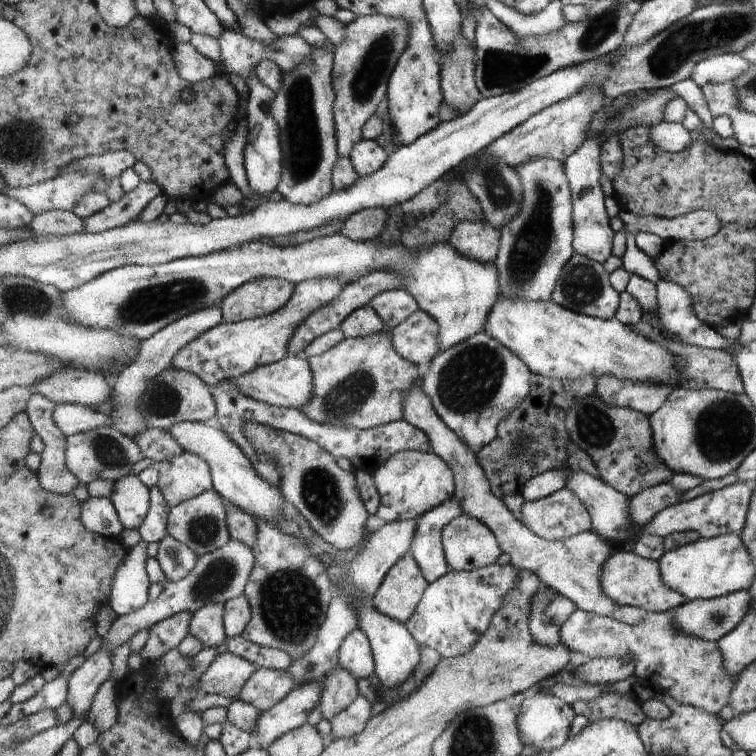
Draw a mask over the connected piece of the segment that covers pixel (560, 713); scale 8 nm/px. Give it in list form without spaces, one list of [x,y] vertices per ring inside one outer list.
[[[542,691],[532,698],[524,699],[517,711],[521,740],[527,749],[537,752],[563,748],[571,736],[572,724],[577,715],[574,707],[548,691]]]

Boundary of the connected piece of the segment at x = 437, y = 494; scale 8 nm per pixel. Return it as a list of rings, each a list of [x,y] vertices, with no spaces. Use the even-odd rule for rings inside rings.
[[[398,452],[374,472],[374,479],[381,497],[381,508],[376,516],[387,523],[418,519],[454,498],[456,492],[453,470],[435,452]]]

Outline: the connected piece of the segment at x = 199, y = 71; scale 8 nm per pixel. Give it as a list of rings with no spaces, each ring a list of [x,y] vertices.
[[[177,43],[173,46],[173,60],[183,80],[190,83],[200,83],[215,76],[219,76],[222,69],[217,62],[203,56],[193,44]]]

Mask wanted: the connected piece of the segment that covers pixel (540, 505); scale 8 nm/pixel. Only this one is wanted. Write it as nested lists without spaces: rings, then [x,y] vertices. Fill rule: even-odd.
[[[569,488],[537,502],[525,502],[522,523],[545,540],[563,540],[593,531],[589,509]]]

